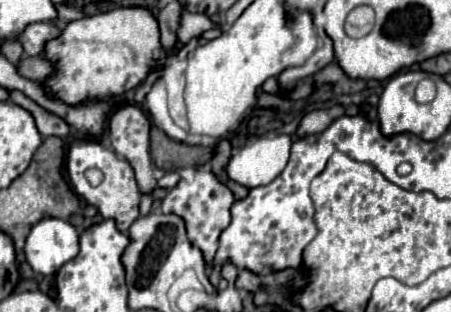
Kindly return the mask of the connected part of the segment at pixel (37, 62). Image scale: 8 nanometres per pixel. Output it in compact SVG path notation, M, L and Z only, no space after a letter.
M22 56L22 62L16 64L16 70L20 76L28 78L28 80L40 80L50 76L52 66L48 60L42 58L30 58L30 56Z

